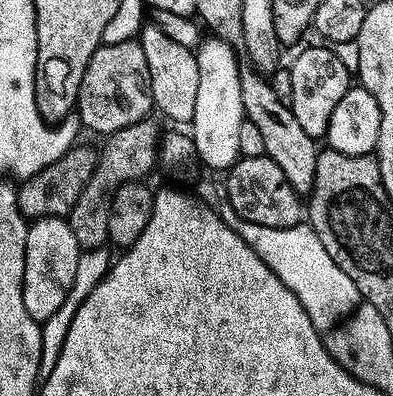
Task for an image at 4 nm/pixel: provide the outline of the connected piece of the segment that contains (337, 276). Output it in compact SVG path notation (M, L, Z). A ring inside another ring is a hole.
M218 195L212 201L212 208L222 216L222 222L229 229L236 231L236 235L240 235L240 239L244 239L244 243L248 243L248 247L252 247L252 251L256 251L260 259L264 259L264 263L277 275L280 283L284 283L284 287L288 287L288 291L292 291L292 295L300 299L300 307L308 311L308 319L312 319L312 327L316 327L319 333L330 333L363 304L356 283L352 283L352 279L348 279L348 275L344 275L344 271L336 267L336 259L328 255L324 243L320 243L309 224L303 223L294 229L253 225L236 215L232 203L225 195Z

